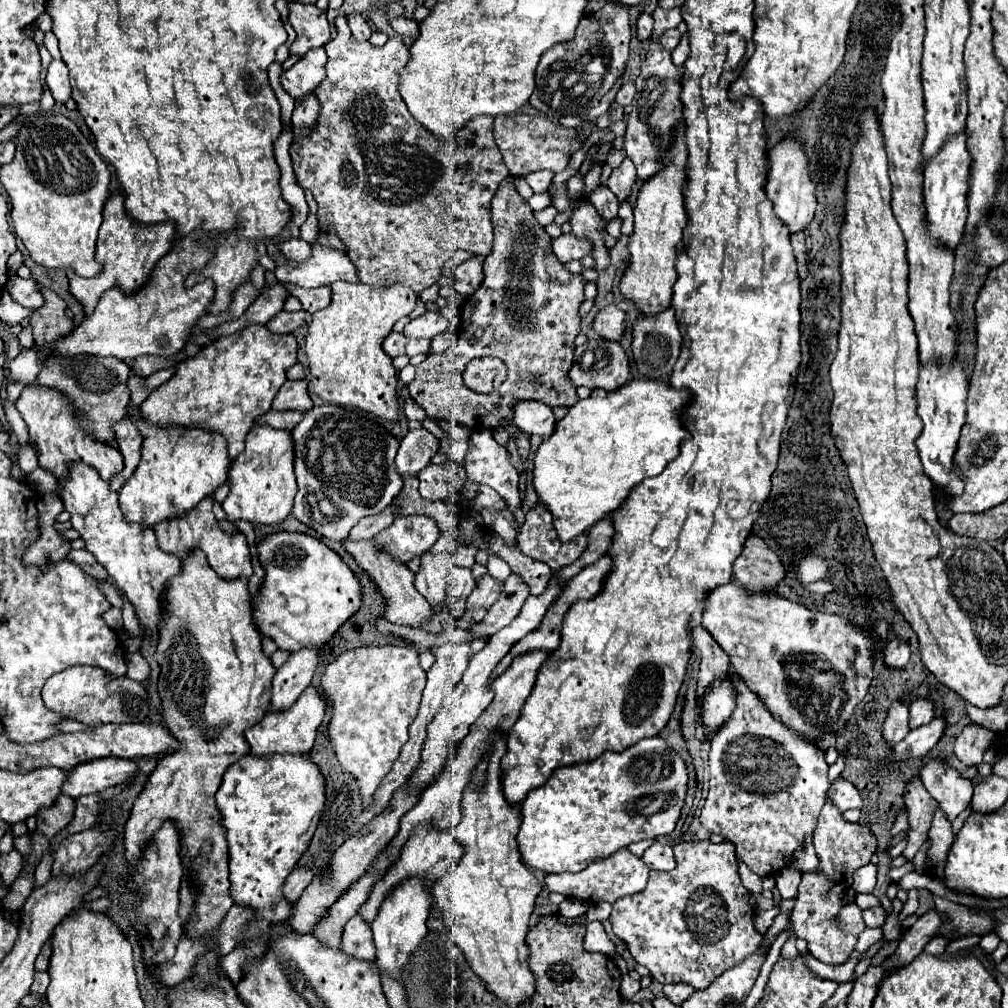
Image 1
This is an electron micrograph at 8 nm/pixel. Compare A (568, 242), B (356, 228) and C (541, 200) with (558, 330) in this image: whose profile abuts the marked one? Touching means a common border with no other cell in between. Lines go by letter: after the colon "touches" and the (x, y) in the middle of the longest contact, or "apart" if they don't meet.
A: touches (554, 253)
B: touches (490, 218)
C: touches (530, 206)

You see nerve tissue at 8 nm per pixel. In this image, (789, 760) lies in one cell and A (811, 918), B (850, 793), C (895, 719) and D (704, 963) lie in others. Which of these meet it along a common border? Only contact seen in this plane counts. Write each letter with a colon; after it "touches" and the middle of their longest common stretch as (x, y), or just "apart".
A: touches (818, 817)
B: touches (827, 792)
C: apart
D: touches (734, 847)

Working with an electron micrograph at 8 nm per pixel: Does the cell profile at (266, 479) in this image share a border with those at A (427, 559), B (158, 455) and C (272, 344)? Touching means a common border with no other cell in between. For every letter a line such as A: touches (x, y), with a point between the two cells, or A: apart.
A: apart
B: touches (228, 470)
C: touches (244, 441)

